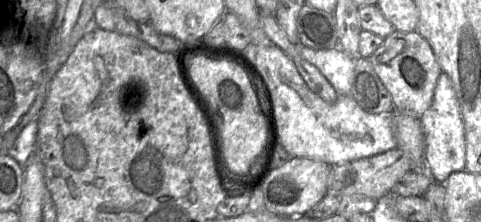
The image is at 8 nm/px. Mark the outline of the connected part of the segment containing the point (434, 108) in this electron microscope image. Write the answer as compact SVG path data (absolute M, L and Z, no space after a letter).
M444 72L437 79L430 107L420 116L424 135L425 161L435 182L443 183L448 176L465 170L465 133L459 103L450 78Z

